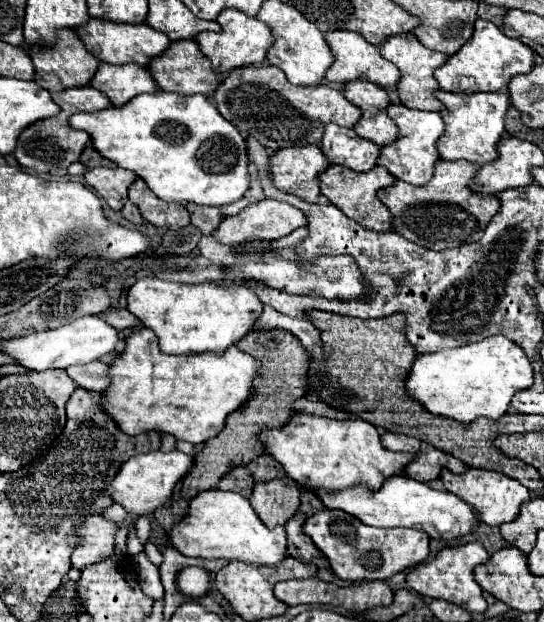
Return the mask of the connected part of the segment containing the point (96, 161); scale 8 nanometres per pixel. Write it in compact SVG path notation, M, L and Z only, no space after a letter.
M90 144L84 148L84 152L82 152L82 156L80 156L80 162L82 162L88 170L90 170L90 168L98 168L98 166L106 166L106 168L114 168L114 166L116 166L114 162L102 158Z

